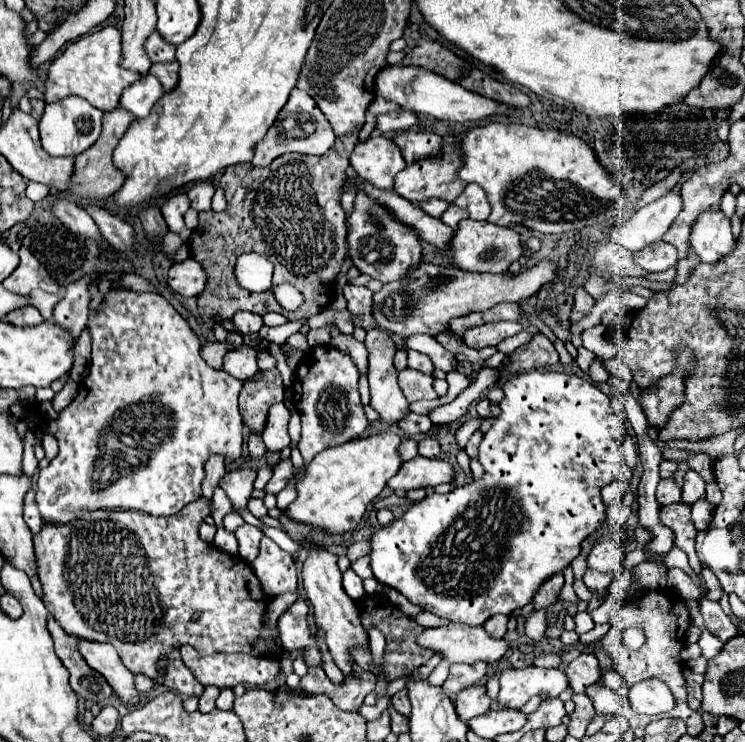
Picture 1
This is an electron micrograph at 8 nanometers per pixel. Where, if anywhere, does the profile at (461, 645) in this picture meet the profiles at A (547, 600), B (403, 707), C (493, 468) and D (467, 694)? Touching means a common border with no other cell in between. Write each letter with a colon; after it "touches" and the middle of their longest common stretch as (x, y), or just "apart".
A: apart
B: apart
C: touches (466, 624)
D: apart

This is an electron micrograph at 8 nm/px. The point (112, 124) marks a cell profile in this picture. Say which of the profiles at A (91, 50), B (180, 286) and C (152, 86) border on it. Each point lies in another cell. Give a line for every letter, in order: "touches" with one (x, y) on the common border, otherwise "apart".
A: touches (112, 110)
B: apart
C: touches (128, 110)

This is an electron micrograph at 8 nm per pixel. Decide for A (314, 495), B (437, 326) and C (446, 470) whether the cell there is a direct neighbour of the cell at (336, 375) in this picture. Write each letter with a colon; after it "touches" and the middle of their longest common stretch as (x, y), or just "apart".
A: touches (333, 446)
B: apart
C: apart

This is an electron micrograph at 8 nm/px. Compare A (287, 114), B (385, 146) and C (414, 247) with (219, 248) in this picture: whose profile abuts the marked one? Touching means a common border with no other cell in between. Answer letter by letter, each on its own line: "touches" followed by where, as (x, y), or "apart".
A: touches (293, 151)
B: touches (351, 152)
C: touches (346, 235)

